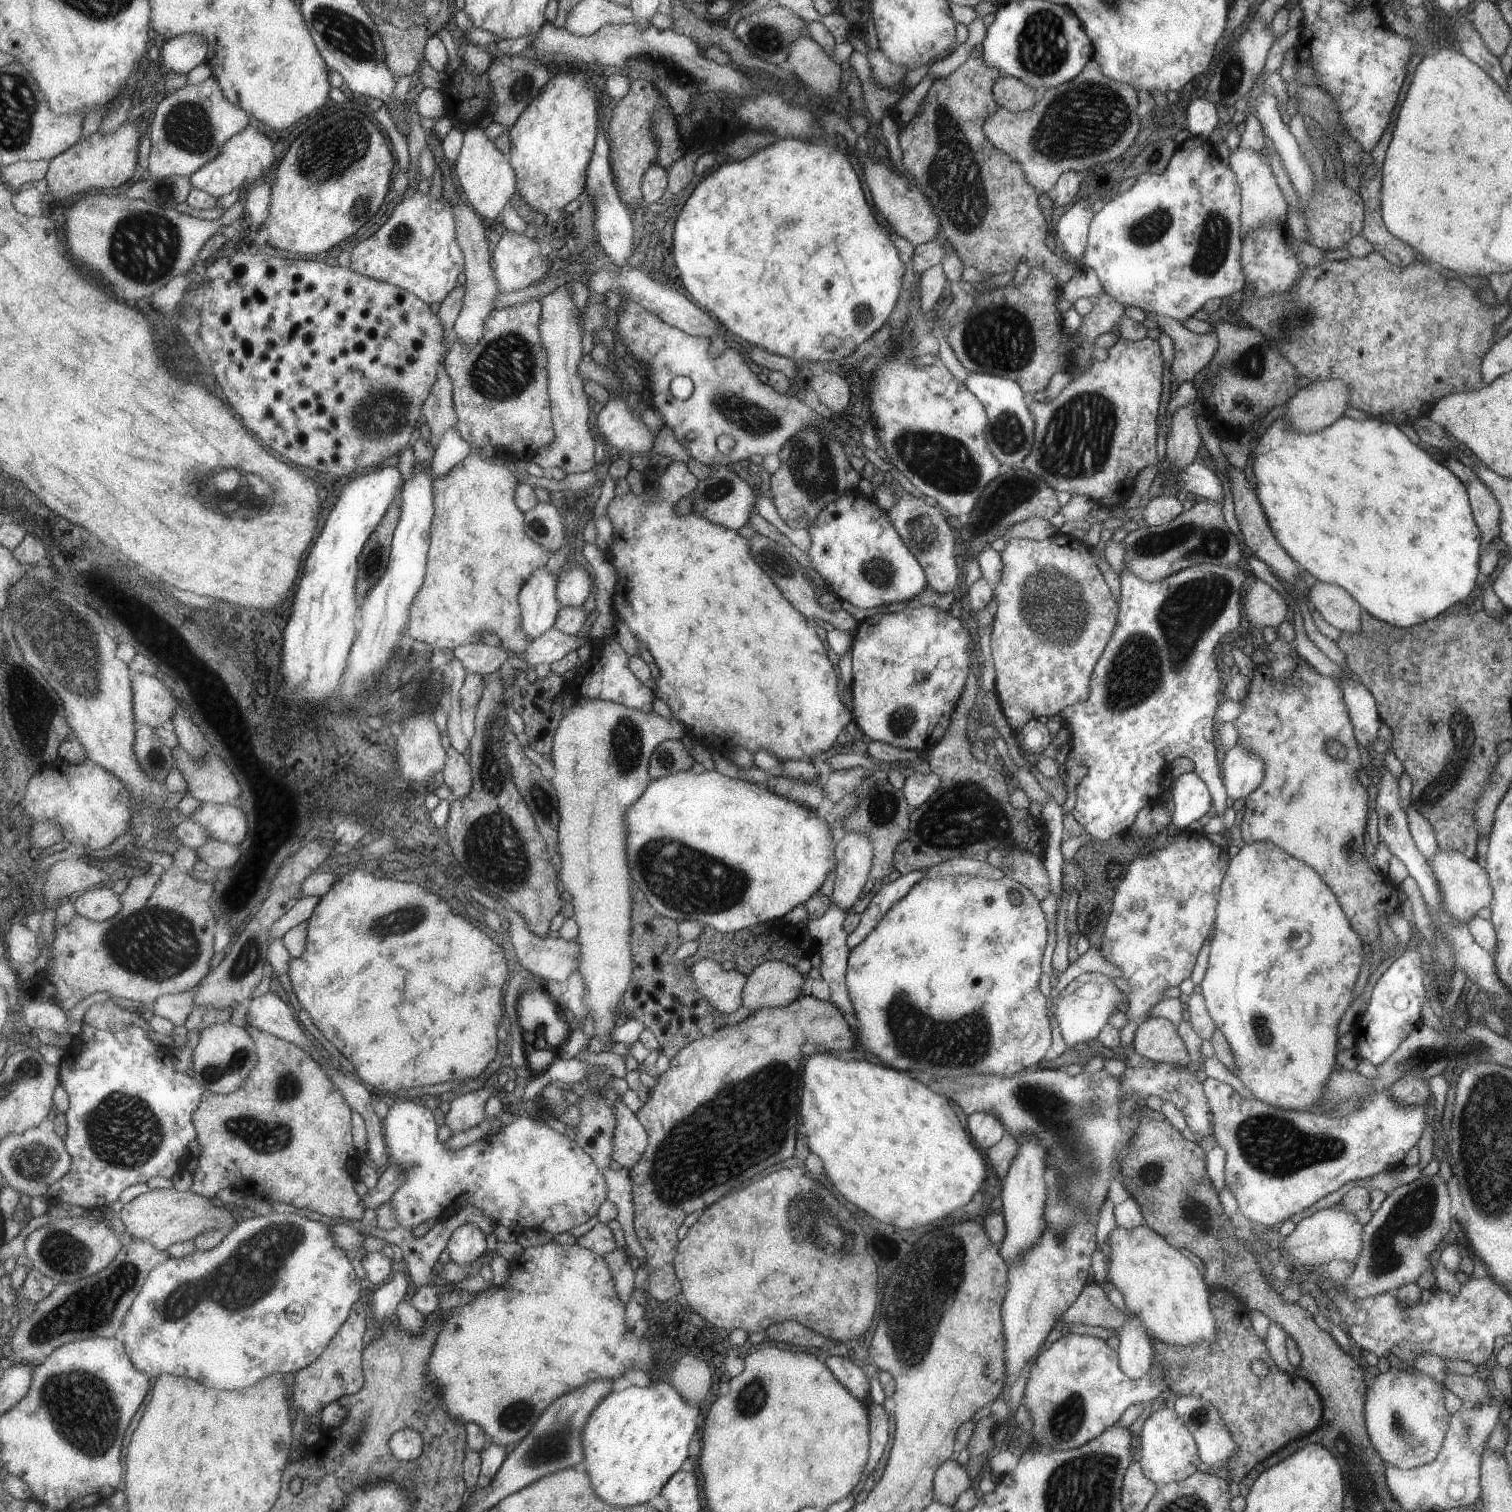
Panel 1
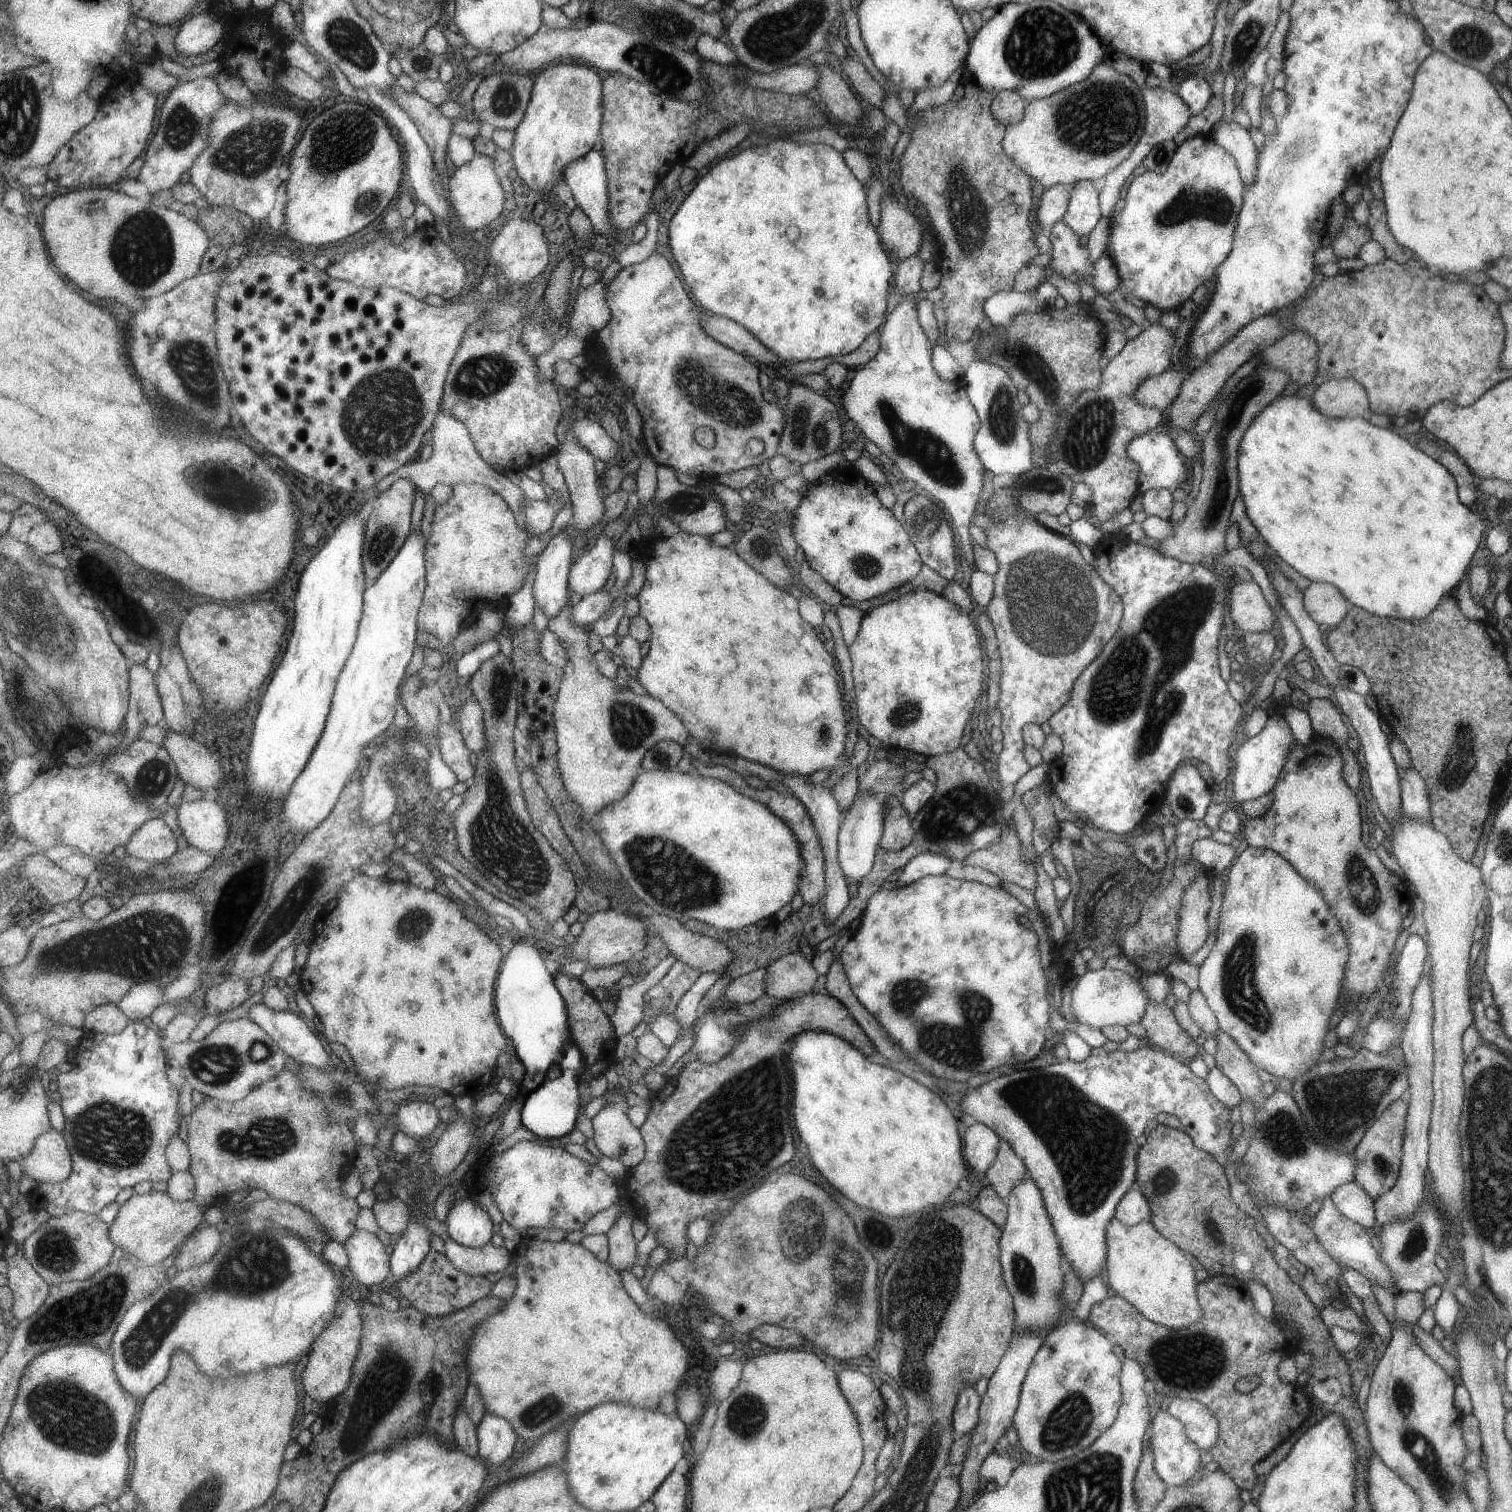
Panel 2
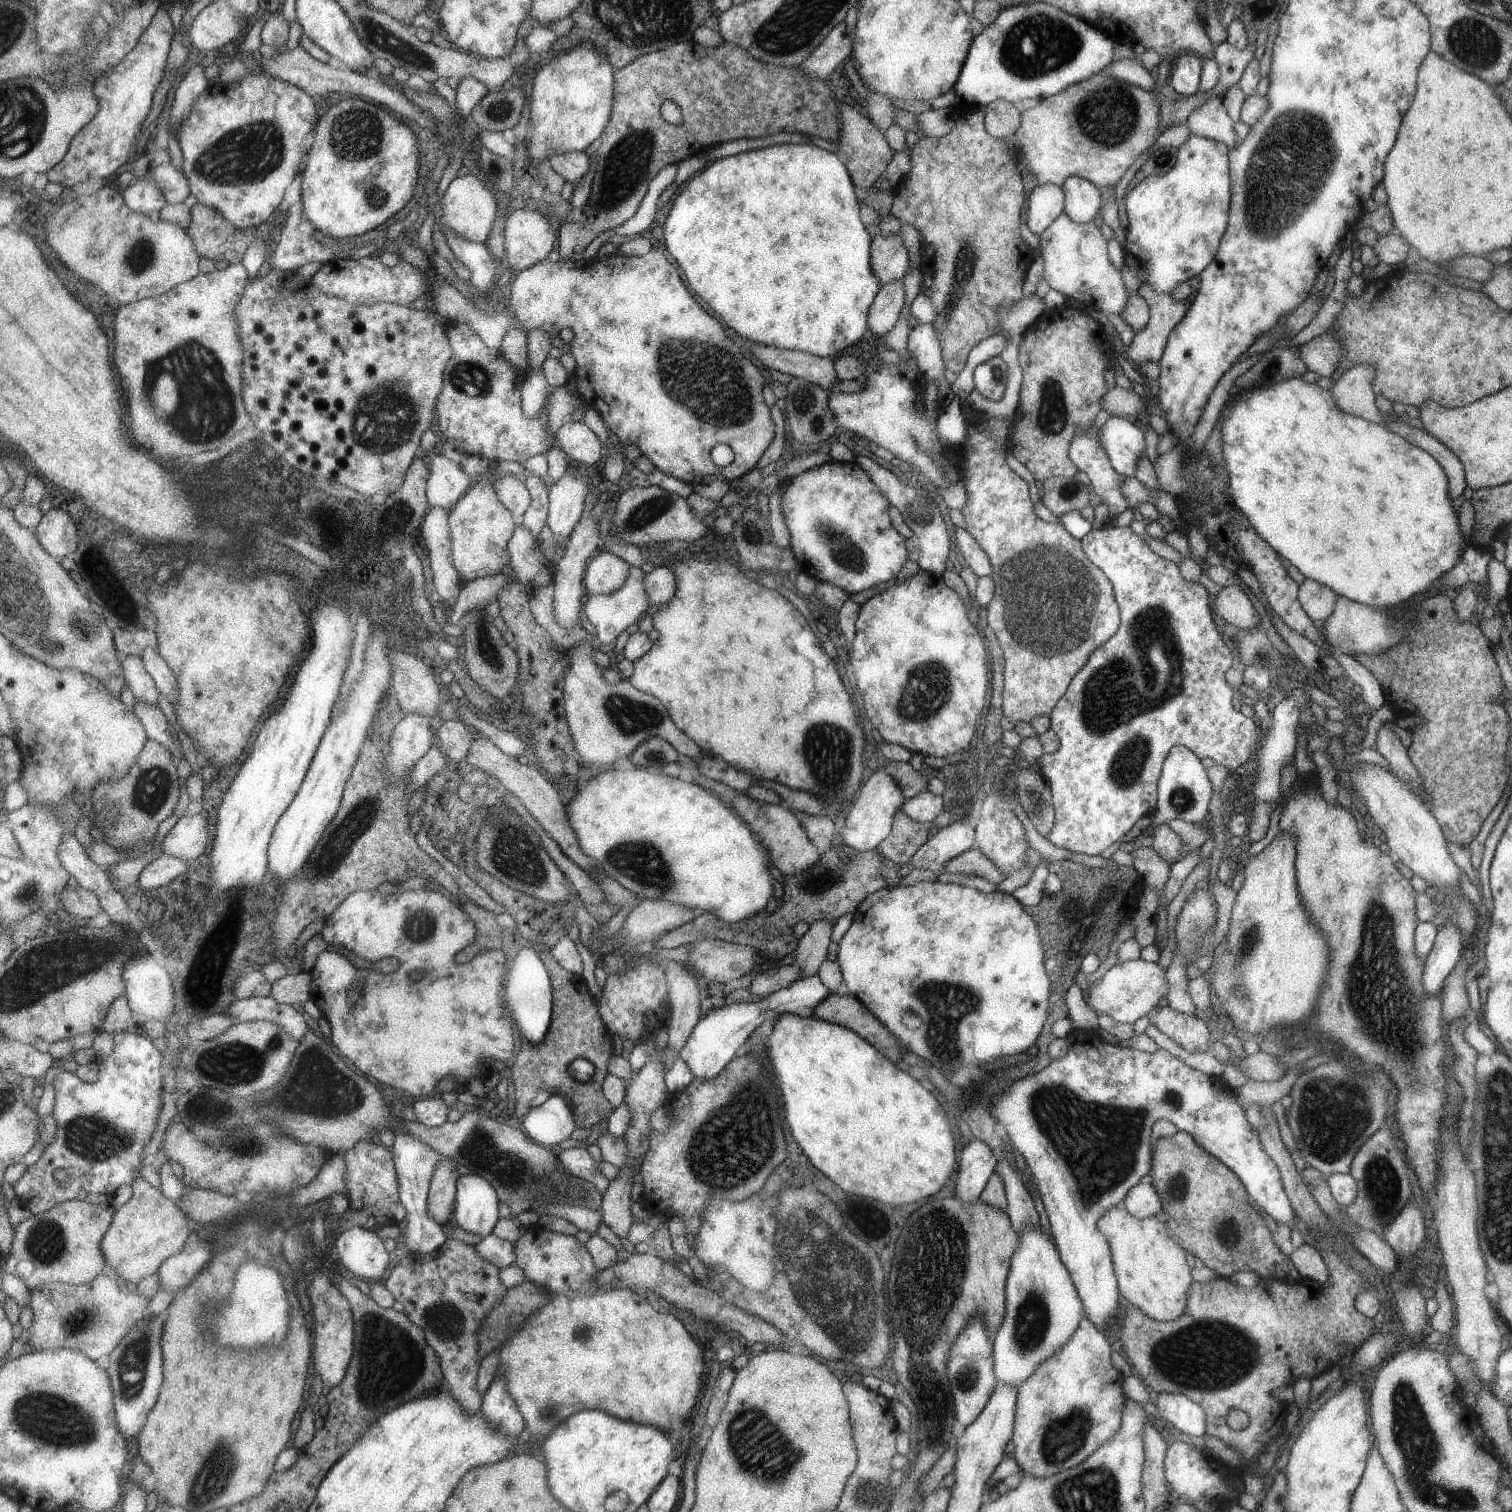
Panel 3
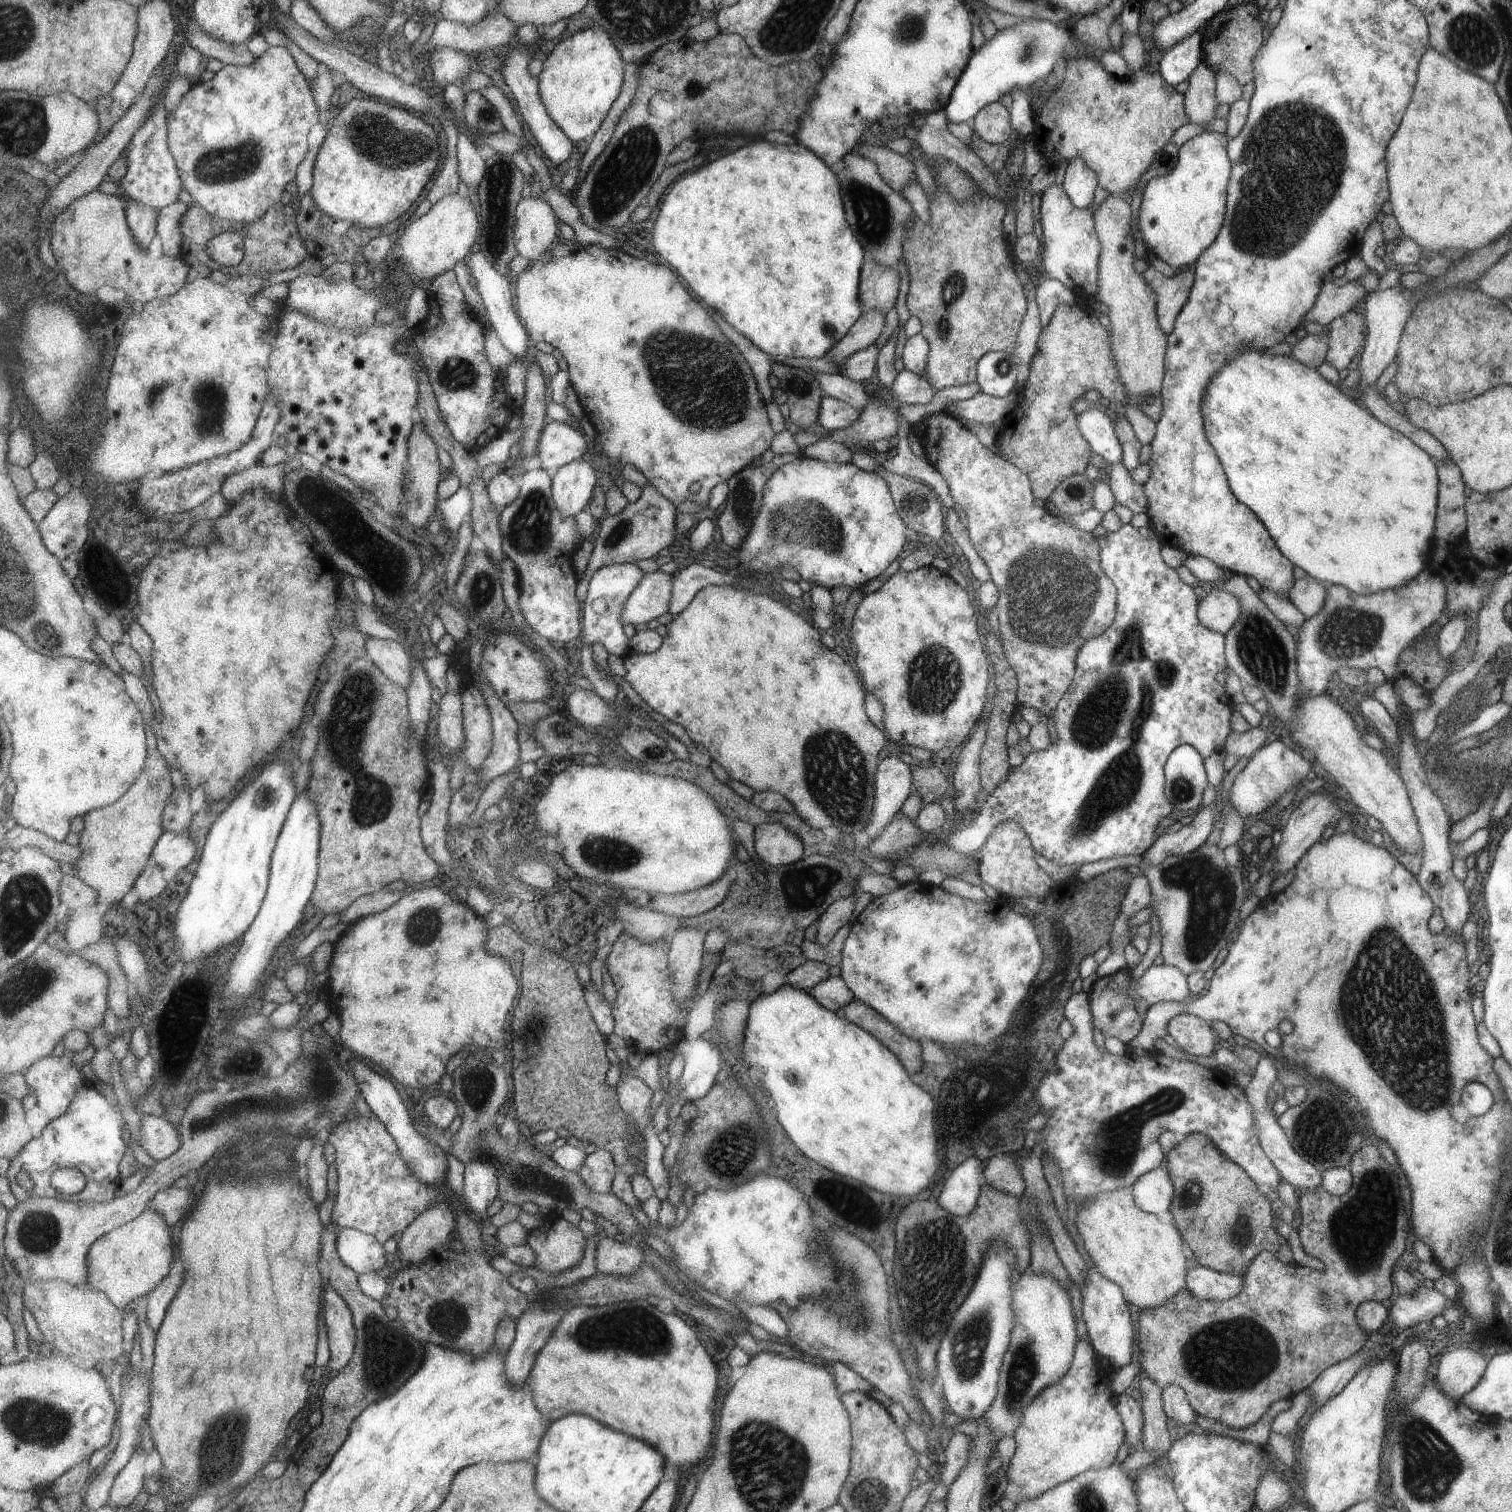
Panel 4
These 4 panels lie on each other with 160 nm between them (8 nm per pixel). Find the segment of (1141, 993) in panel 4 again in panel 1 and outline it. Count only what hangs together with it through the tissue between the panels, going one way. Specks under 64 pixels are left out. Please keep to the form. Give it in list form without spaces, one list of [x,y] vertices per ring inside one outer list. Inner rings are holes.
[[[1080,973],[1060,990],[1057,996],[1055,1018],[1067,1047],[1095,1039],[1100,1028],[1107,1023],[1110,1014],[1117,1010],[1117,1001],[1123,999],[1112,979],[1101,973]]]

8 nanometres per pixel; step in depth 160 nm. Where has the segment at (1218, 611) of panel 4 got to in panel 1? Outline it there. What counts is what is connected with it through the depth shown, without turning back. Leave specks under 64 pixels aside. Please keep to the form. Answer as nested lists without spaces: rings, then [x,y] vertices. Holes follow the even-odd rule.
[[[1259,579],[1250,581],[1244,599],[1246,616],[1256,630],[1264,626],[1275,629],[1284,622],[1287,606],[1283,598],[1265,582]]]

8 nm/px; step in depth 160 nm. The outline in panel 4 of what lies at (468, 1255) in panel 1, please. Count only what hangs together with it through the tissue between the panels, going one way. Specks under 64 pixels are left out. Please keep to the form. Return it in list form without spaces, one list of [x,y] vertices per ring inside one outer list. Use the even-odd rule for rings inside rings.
[[[475,1159],[465,1164],[463,1191],[465,1206],[474,1213],[483,1212],[500,1194],[500,1168],[493,1159]]]

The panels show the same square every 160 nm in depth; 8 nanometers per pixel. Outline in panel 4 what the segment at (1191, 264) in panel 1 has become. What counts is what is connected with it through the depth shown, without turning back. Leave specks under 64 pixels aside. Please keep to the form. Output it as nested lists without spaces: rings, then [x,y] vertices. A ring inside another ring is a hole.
[[[1205,132],[1187,140],[1178,148],[1178,162],[1164,177],[1153,177],[1146,185],[1138,209],[1139,228],[1147,251],[1155,253],[1173,270],[1185,268],[1211,246],[1220,232],[1226,211],[1227,184],[1232,161],[1228,159],[1228,137],[1223,133]]]

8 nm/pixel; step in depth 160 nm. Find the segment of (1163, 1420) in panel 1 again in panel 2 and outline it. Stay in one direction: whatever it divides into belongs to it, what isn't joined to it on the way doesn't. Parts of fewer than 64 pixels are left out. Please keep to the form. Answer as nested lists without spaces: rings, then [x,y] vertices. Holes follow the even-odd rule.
[[[1162,1408],[1157,1409],[1152,1424],[1149,1424],[1147,1440],[1153,1456],[1153,1470],[1166,1487],[1184,1485],[1194,1478],[1194,1469],[1200,1451],[1190,1443],[1185,1435],[1183,1424],[1176,1417],[1171,1416]]]

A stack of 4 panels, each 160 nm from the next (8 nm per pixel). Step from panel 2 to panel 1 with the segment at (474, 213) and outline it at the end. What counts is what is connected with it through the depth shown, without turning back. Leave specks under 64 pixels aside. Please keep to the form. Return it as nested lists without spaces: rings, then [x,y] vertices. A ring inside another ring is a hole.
[[[474,125],[465,130],[465,144],[454,167],[463,192],[472,207],[483,218],[497,218],[518,190],[518,178],[512,162],[487,138],[485,130]]]

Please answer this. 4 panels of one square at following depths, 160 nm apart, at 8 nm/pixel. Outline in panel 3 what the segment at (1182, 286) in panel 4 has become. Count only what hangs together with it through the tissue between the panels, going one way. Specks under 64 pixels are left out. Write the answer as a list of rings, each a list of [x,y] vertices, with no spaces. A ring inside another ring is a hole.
[[[1145,281],[1138,286],[1137,293],[1148,303],[1151,318],[1134,334],[1128,350],[1124,352],[1134,367],[1149,361],[1158,362],[1172,328],[1185,314],[1185,299],[1174,300],[1169,293],[1158,293]]]

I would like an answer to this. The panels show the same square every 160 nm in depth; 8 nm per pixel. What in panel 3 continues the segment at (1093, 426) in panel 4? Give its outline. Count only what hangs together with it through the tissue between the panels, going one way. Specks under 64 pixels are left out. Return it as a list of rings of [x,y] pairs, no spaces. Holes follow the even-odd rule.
[[[1115,415],[1099,416],[1096,436],[1107,453],[1112,467],[1123,477],[1133,477],[1136,464],[1144,454],[1144,432],[1139,424]]]

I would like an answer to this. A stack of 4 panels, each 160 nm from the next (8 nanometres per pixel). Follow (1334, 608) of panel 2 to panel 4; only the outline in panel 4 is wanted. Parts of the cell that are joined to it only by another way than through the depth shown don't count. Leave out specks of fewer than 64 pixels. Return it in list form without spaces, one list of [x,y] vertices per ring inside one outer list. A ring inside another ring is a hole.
[[[1306,575],[1295,580],[1287,597],[1305,618],[1309,618],[1319,612],[1325,595],[1326,585]]]

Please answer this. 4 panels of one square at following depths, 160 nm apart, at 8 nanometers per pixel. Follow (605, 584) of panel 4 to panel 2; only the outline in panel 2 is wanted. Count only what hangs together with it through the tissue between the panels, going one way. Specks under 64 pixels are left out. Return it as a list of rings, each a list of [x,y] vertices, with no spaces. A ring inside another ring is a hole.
[[[600,531],[592,543],[586,554],[572,564],[569,586],[575,600],[601,591],[614,569],[615,542],[604,531]]]

